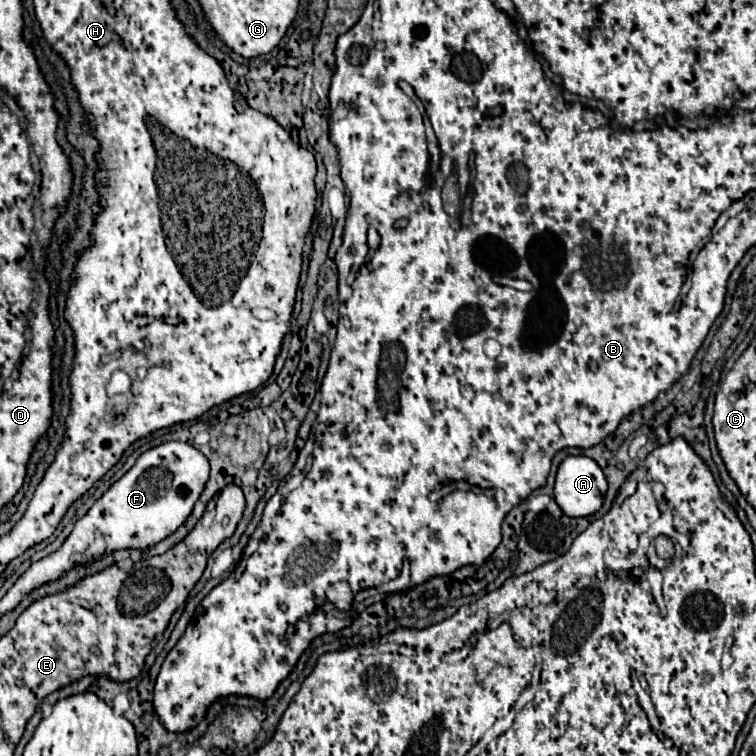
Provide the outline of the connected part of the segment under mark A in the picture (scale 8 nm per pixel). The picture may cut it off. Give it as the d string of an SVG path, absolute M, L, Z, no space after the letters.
M568 455L556 473L554 499L568 517L586 517L602 507L606 477L586 455Z

